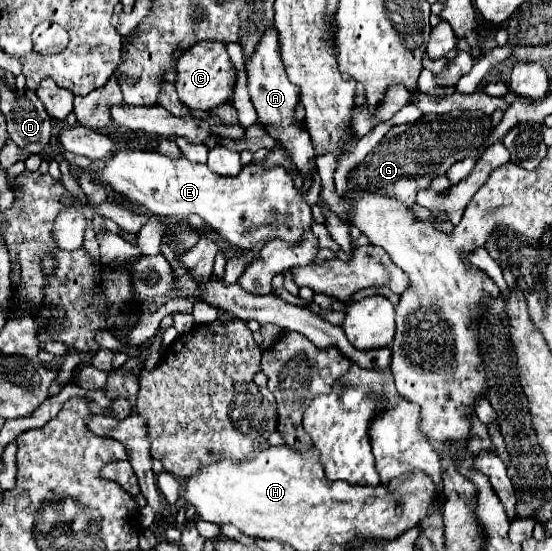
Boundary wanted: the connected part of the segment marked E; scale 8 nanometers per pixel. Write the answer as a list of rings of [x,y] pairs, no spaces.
[[[119,152],[115,156],[109,156],[101,170],[97,170],[97,180],[101,184],[107,184],[115,188],[123,198],[143,204],[143,210],[149,214],[155,214],[159,218],[175,218],[185,220],[191,214],[199,214],[215,232],[219,232],[225,240],[229,240],[233,246],[241,250],[251,250],[257,244],[265,244],[267,240],[281,238],[289,246],[297,246],[303,240],[303,232],[307,232],[313,224],[311,208],[303,202],[303,194],[297,194],[297,188],[293,184],[291,174],[285,172],[285,168],[263,168],[259,164],[243,166],[239,176],[219,176],[209,170],[207,164],[197,164],[187,158],[171,160],[157,152]]]

